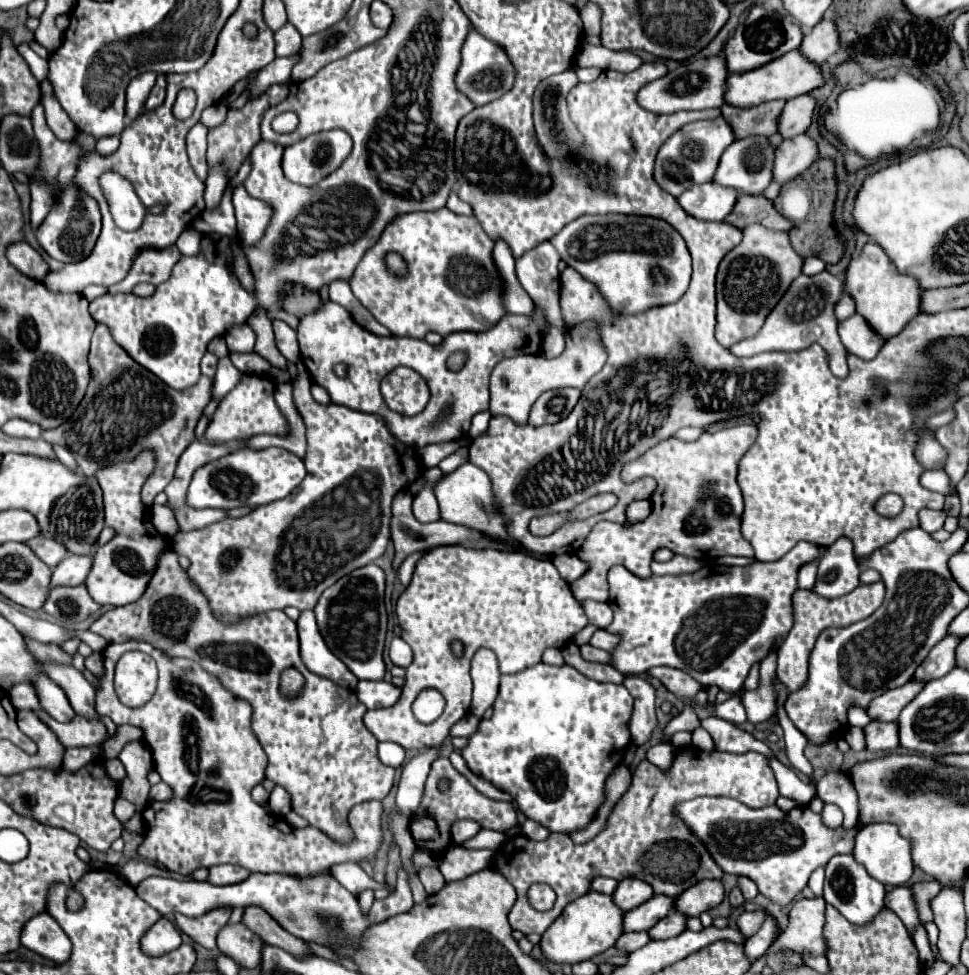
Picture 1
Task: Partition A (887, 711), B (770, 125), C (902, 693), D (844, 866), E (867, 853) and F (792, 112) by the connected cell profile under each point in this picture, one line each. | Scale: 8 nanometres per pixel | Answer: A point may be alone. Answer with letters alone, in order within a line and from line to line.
A C
B
D
E
F

